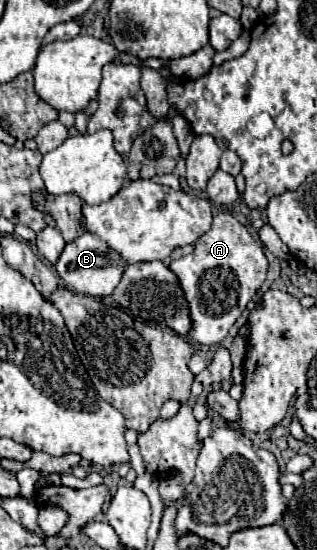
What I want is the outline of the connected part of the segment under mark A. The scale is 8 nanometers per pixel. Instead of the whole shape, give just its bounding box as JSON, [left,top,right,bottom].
[170,212,268,346]

